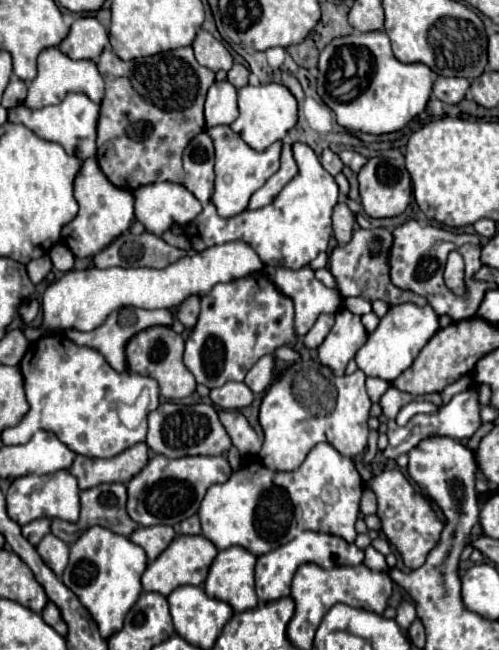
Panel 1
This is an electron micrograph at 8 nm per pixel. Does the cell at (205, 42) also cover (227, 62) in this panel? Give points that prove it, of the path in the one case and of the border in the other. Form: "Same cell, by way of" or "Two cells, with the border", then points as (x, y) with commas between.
Same cell, by way of (214, 55)

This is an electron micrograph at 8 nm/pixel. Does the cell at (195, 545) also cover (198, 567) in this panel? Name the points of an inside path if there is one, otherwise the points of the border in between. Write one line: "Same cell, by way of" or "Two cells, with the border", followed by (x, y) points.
Same cell, by way of (195, 555)

